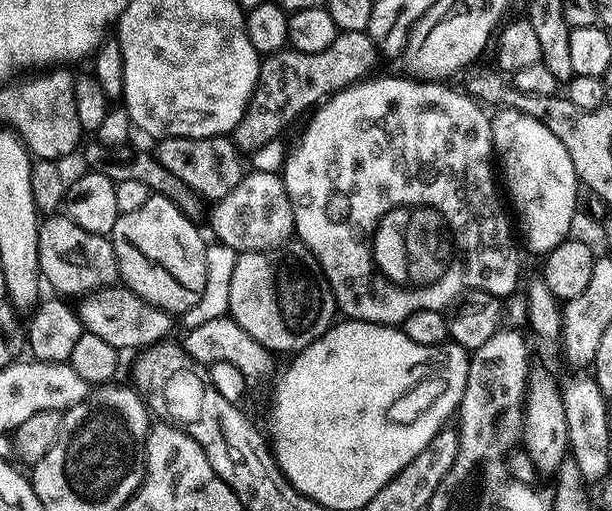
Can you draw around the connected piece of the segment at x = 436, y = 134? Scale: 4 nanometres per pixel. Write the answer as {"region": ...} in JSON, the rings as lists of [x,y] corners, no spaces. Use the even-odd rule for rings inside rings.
{"region":[[[400,76],[366,80],[326,100],[312,114],[314,117],[301,139],[301,146],[286,161],[283,170],[286,193],[294,209],[296,236],[301,236],[302,243],[310,249],[306,250],[325,272],[338,310],[354,321],[374,321],[376,325],[394,327],[404,323],[407,315],[415,311],[444,310],[452,297],[460,298],[465,295],[460,293],[468,289],[477,289],[473,291],[498,299],[508,298],[518,292],[517,280],[521,277],[521,257],[513,242],[510,214],[506,202],[497,198],[498,182],[497,185],[493,182],[495,154],[490,114],[485,114],[468,92],[456,93],[445,83],[426,83]],[[395,203],[431,203],[443,211],[443,219],[437,219],[443,227],[433,233],[439,233],[445,239],[443,263],[447,265],[439,271],[435,279],[439,285],[431,291],[405,293],[383,281],[379,281],[377,287],[373,283],[369,285],[369,257],[375,255],[377,249],[367,247],[375,245],[379,235],[365,231],[327,231],[327,227],[319,227],[317,221],[321,217],[331,217],[335,211],[385,211]]]}

